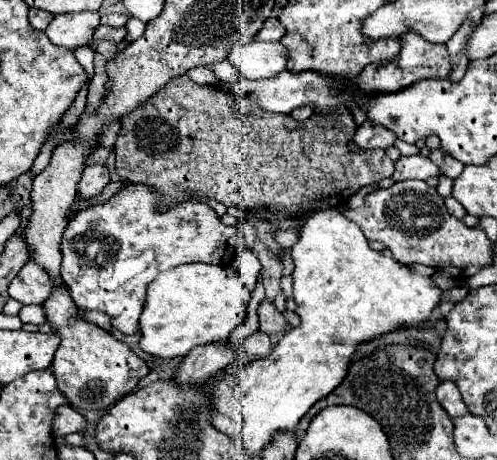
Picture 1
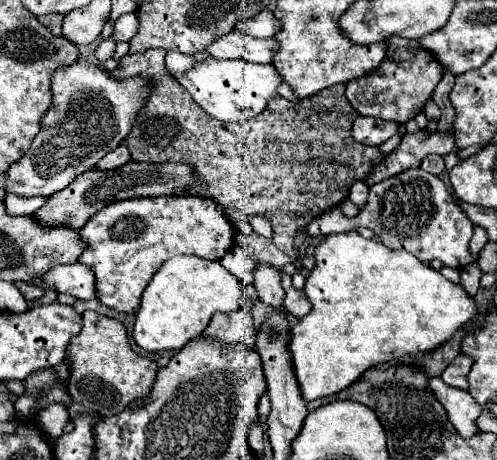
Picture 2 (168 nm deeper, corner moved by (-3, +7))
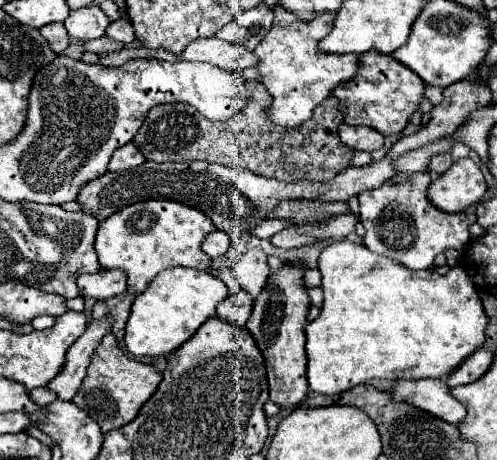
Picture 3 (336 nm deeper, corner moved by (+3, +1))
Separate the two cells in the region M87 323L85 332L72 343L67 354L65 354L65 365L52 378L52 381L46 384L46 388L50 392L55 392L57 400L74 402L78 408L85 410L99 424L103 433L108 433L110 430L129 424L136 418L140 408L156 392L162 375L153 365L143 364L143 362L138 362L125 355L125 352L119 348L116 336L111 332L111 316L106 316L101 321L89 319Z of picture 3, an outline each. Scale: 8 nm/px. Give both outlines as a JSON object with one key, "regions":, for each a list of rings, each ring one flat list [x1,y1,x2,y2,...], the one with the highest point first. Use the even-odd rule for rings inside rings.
{"regions":[[[106,316,101,321,87,322,85,332,72,343,65,354,65,365,51,382,46,384,50,392,55,392,56,399,60,401,72,401,78,389,86,377,90,358,103,338,103,335,111,331,112,317]],[[108,331,96,346,86,377,71,402,85,410,99,424,103,433,108,433,136,418,140,408,156,392,161,379,161,372,153,365,143,364,125,355,119,348,116,336]]]}

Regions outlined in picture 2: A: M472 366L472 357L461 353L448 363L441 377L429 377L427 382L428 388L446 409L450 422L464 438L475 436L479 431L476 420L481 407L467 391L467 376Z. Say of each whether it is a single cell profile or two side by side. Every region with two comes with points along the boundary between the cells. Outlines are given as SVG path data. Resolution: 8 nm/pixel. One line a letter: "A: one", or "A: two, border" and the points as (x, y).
A: two, border (441, 376), (448, 385), (459, 387), (466, 391)

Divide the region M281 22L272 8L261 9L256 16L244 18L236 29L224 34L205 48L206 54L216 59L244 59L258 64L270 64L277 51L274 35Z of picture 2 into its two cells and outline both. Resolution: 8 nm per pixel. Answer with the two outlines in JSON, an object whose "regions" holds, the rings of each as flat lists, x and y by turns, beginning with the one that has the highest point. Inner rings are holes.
{"regions":[[[272,8,261,9,256,16,239,21,236,31,253,38,272,38,281,29,281,22,274,16]],[[232,30,205,48,206,54,216,59,244,59,258,64,270,64,277,51,272,38,253,38]]]}

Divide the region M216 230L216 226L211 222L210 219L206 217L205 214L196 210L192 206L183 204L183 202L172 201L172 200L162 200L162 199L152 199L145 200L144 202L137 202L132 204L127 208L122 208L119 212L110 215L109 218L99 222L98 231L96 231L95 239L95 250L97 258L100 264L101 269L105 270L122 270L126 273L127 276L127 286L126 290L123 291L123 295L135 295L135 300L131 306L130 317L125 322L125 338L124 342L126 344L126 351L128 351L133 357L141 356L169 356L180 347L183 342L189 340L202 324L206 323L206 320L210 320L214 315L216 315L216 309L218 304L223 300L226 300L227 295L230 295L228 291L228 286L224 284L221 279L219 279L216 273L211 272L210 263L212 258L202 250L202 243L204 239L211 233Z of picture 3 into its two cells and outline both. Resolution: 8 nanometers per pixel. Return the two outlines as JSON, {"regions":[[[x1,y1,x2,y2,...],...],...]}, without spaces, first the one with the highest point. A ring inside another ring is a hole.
{"regions":[[[152,199,137,202,99,222,95,250,101,269,122,270,127,276,123,295,138,295,165,268,187,266,211,271,212,258,202,250,204,239,216,230,205,214,183,202]],[[175,266,165,268,148,284,147,290,135,295,131,306,130,317,125,322,126,351,133,357,141,356,169,356,180,347,183,342,189,340,206,320,216,315,218,304,226,300,230,295,228,286,219,279,216,273,187,266]]]}

